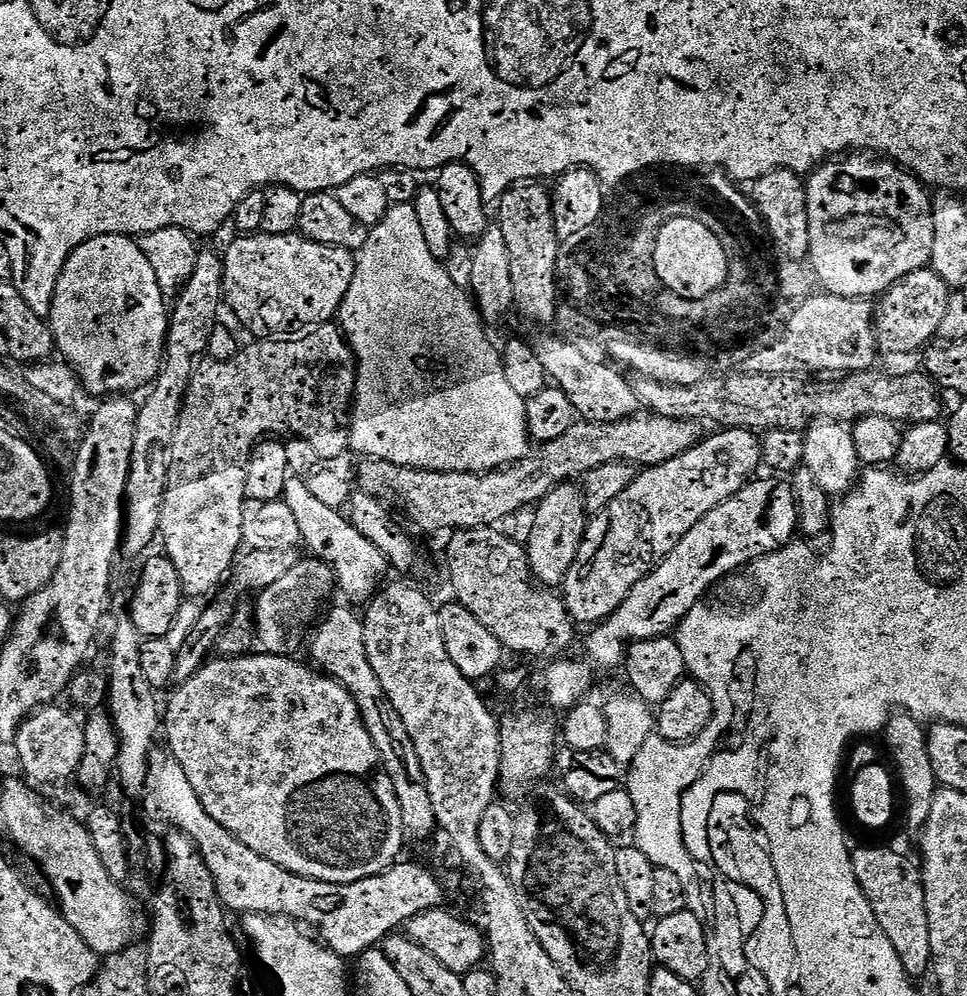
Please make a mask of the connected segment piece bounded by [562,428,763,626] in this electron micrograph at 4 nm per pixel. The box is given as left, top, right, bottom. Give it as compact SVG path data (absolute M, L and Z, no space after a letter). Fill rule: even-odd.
M730 428L719 434L721 436L716 436L713 440L705 439L699 446L662 466L641 471L641 476L637 475L633 479L629 488L609 506L608 511L597 515L593 519L596 521L587 525L578 558L562 585L564 609L577 625L596 626L615 614L618 606L622 606L622 602L634 588L675 550L690 534L690 530L694 530L694 526L698 526L698 522L702 522L702 518L710 514L710 510L734 498L755 477L752 475L761 471L761 437L755 431Z

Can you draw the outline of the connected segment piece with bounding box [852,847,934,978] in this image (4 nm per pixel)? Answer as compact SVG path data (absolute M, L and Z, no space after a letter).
M856 848L852 854L854 870L858 874L858 882L864 888L864 893L868 895L869 902L874 906L874 914L886 930L890 942L894 942L894 950L902 958L909 976L919 978L919 976L929 975L934 964L932 955L932 938L930 936L930 914L926 904L926 890L924 889L924 878L921 869L912 860L907 860L900 852L895 852L892 848Z

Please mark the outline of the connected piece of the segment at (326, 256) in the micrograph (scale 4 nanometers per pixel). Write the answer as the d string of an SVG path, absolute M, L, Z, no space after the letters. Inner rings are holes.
M261 234L233 239L228 253L222 256L224 290L222 304L249 332L256 342L269 338L300 338L309 330L327 328L340 315L346 294L352 285L354 256L343 248L323 248L293 234L286 237L266 237Z

